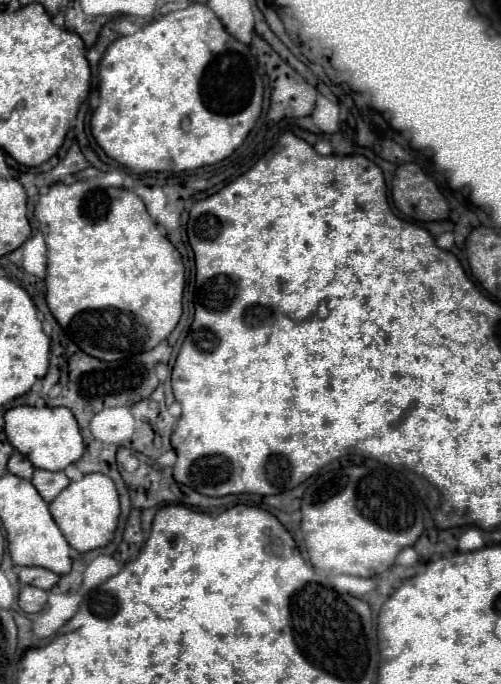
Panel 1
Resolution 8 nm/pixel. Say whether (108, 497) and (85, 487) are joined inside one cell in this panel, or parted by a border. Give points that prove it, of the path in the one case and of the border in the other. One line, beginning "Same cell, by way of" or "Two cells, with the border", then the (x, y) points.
Same cell, by way of (86, 486)

